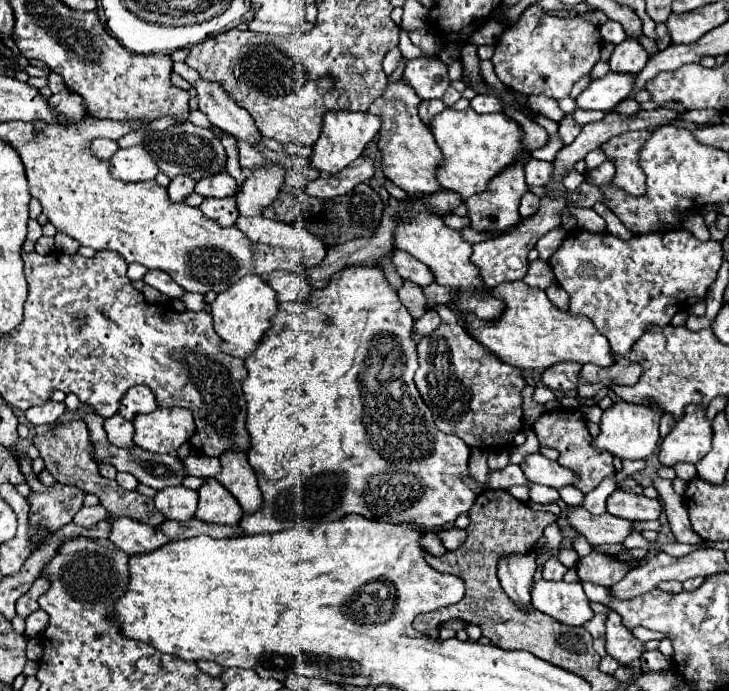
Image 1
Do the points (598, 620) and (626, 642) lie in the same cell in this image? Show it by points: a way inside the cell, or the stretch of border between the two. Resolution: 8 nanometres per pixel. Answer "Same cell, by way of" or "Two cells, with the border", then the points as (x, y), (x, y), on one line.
Two cells, with the border (606, 615), (605, 649), (607, 650), (608, 654)

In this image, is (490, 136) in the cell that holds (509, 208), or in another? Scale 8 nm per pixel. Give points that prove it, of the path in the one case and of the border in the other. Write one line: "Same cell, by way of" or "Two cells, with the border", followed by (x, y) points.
Two cells, with the border (464, 202), (473, 195), (487, 191), (491, 179), (502, 173), (507, 167), (525, 161)

